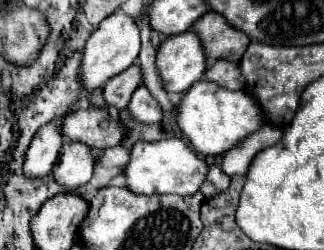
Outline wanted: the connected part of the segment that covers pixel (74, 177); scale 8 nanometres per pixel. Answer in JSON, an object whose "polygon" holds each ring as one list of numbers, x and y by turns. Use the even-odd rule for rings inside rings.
{"polygon":[[64,142,58,160,52,168,52,176,56,182,74,190,82,184,88,184,94,170,94,154,86,144,80,142]]}

